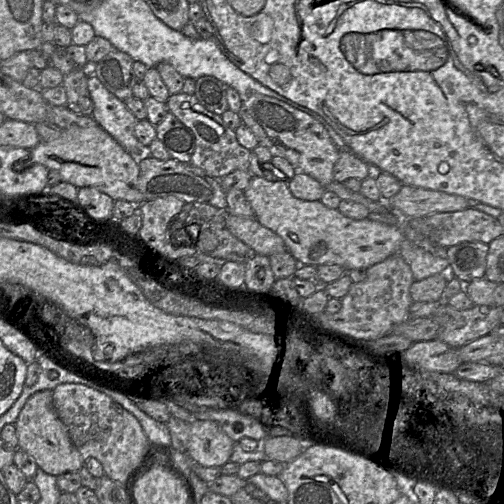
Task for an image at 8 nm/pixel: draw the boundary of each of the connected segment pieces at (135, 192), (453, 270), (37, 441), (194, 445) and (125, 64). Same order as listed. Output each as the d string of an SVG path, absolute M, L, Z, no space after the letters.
M71 126L63 129L61 135L52 141L41 141L30 149L30 160L20 167L40 163L48 170L56 170L63 182L77 188L94 187L107 194L113 200L125 200L135 205L145 201L144 194L138 188L138 158L126 152L104 129L98 126Z
M462 242L445 249L448 275L453 275L464 285L485 277L488 244L483 242Z
M41 390L31 395L22 407L15 422L18 448L32 456L38 467L47 474L59 476L65 472L78 472L84 462L73 444L67 427L53 406L52 391Z
M196 420L190 424L187 455L205 467L221 467L227 463L235 442L210 420Z
M114 50L96 64L96 77L109 92L122 101L133 97L133 87L138 80L133 71L133 62L128 54Z

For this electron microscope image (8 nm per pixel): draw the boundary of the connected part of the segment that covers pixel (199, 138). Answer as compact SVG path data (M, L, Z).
M185 93L170 95L167 108L194 135L195 150L190 164L201 168L212 178L221 179L236 170L248 171L250 167L251 151L239 144L235 131L230 129L220 115L205 109L194 94Z

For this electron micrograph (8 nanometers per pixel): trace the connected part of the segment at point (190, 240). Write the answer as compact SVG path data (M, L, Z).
M185 203L180 213L168 224L170 242L175 247L194 247L198 252L211 257L246 263L256 253L227 229L225 223L227 214L226 209L216 208L208 203Z

